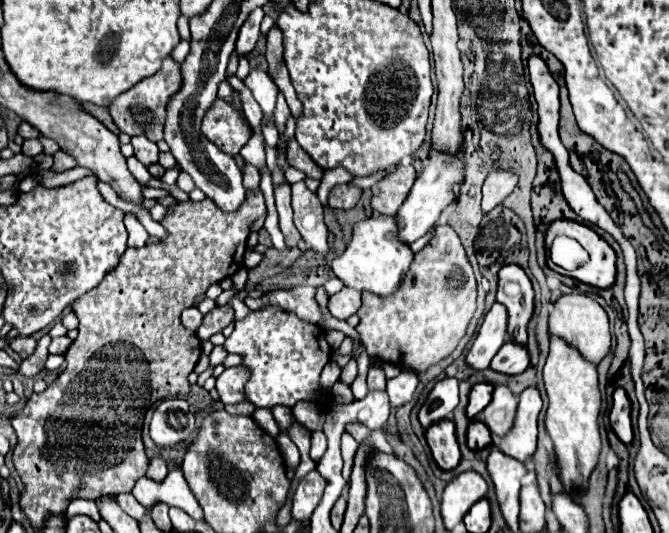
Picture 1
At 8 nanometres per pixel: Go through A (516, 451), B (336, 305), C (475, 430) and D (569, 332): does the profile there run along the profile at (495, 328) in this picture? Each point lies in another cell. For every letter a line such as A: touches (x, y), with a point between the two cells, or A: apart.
A: apart
B: apart
C: apart
D: apart

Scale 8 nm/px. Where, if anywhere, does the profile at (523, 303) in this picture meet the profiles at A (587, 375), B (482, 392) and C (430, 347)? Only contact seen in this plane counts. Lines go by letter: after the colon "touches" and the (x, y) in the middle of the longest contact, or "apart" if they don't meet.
A: apart
B: apart
C: apart

